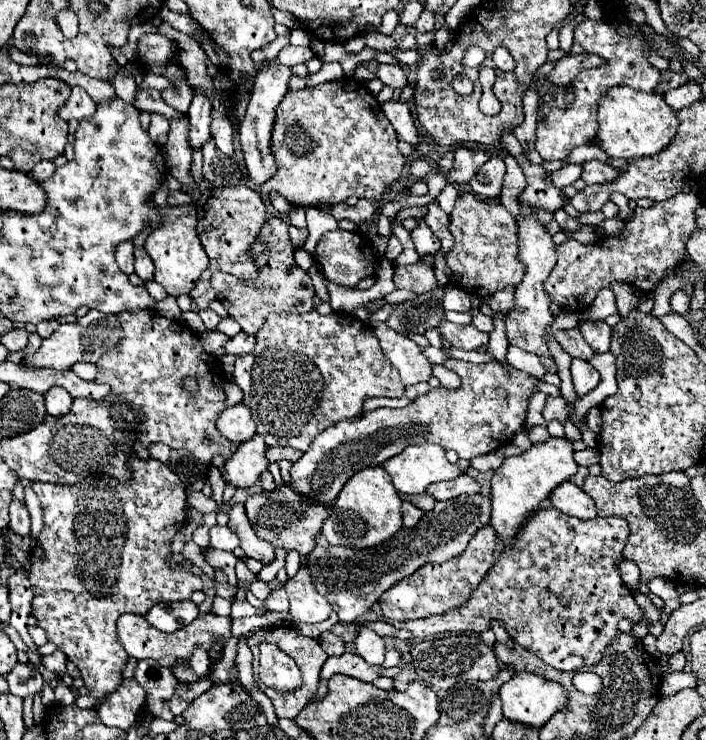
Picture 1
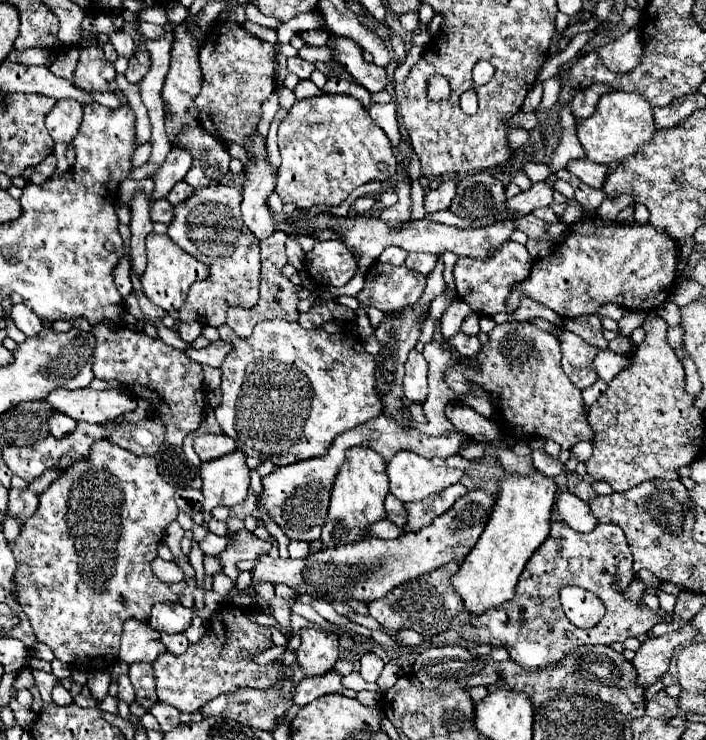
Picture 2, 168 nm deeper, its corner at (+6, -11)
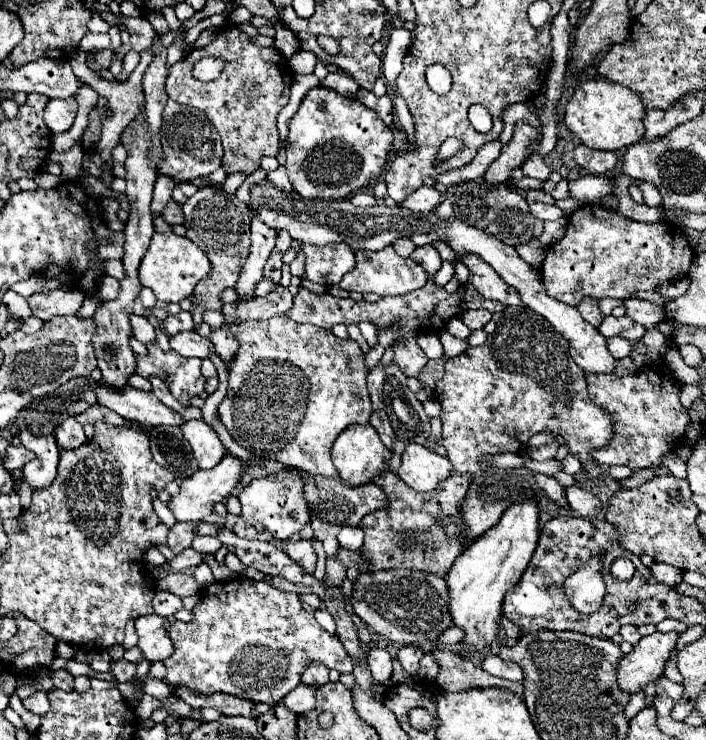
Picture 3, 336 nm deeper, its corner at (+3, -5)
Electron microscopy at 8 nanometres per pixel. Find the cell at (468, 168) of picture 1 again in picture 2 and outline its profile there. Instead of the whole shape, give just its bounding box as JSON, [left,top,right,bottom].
[425,179,459,213]

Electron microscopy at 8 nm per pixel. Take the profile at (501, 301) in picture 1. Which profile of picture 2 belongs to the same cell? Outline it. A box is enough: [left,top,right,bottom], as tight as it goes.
[505,217,677,319]

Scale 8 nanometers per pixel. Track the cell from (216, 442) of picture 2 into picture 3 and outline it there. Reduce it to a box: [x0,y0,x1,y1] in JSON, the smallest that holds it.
[180,421,226,469]

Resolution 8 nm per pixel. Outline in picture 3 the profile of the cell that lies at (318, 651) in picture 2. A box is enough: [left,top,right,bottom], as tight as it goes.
[302,665,328,687]

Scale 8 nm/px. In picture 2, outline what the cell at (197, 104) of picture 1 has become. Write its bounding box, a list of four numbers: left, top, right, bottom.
[153,147,193,199]

